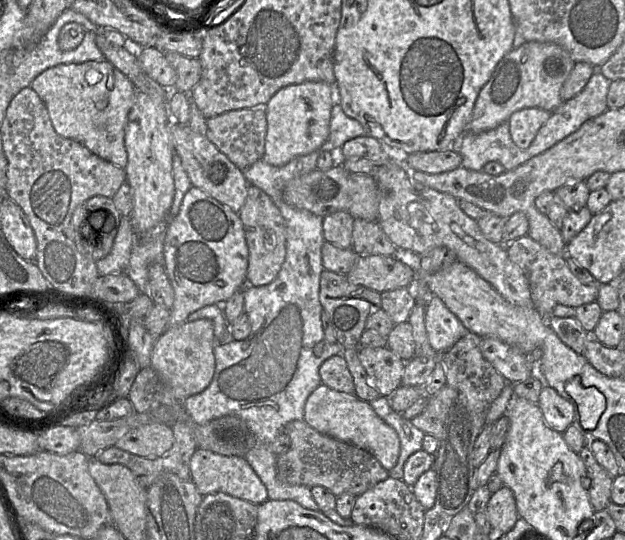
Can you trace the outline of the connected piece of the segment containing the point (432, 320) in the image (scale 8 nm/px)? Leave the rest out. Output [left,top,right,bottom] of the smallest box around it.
[424,296,468,354]

